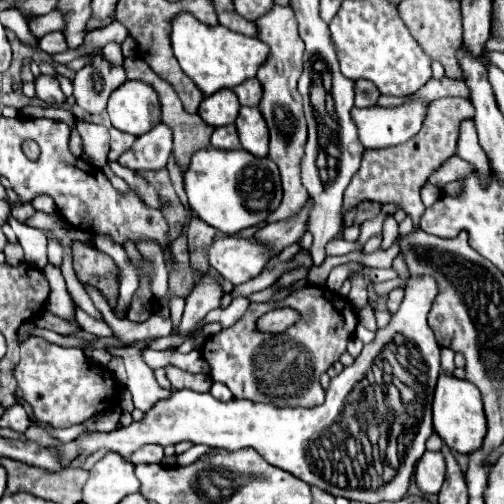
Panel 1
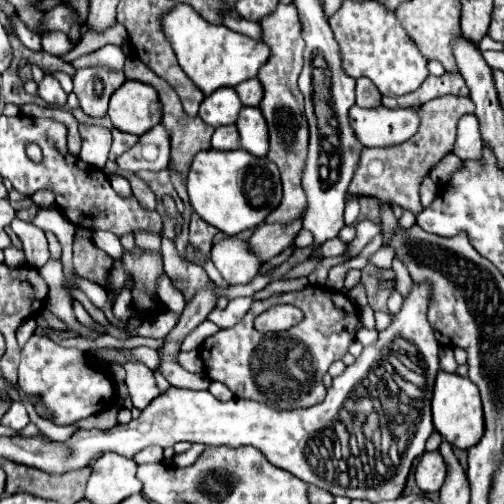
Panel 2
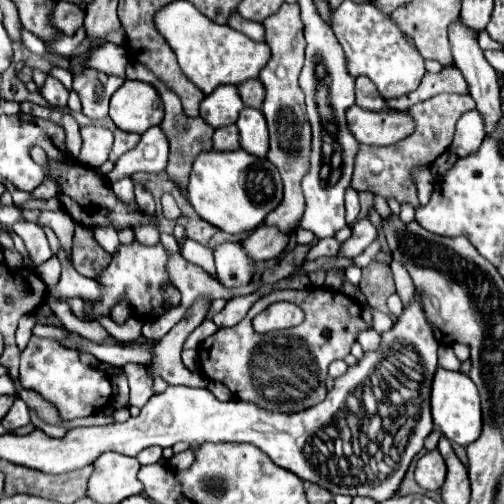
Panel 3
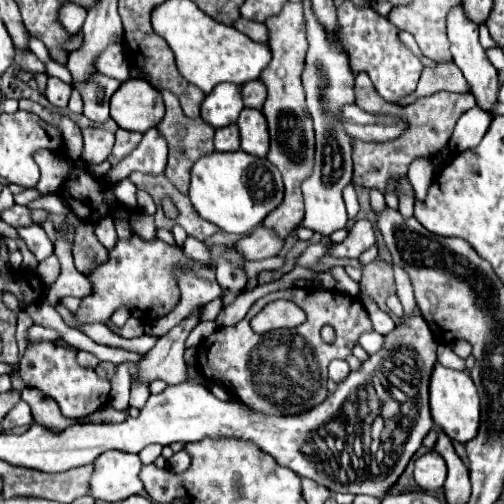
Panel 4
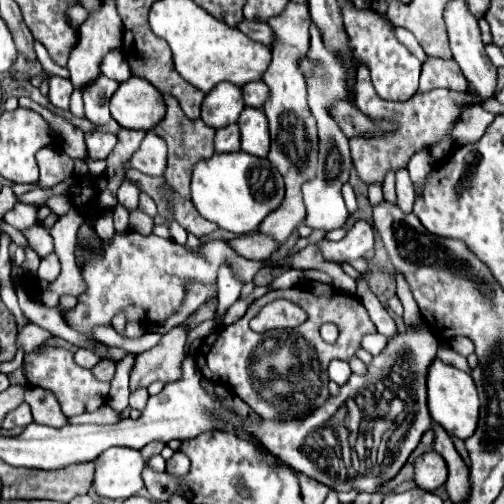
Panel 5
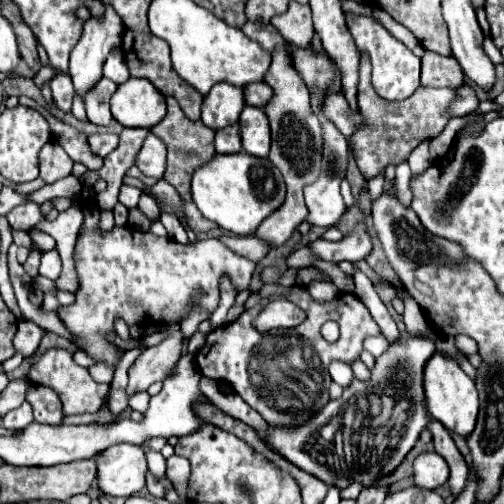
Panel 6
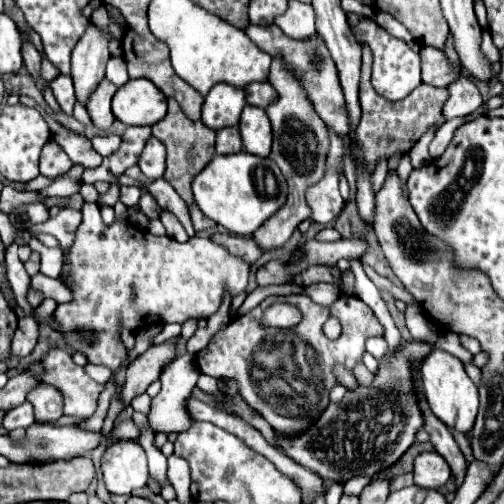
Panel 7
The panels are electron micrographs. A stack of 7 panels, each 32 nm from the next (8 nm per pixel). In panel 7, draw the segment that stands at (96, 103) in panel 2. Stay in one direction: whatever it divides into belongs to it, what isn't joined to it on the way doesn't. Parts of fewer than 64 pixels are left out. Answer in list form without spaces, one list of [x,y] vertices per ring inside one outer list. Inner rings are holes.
[[[102,80],[96,88],[96,92],[92,92],[92,100],[88,100],[88,114],[90,114],[90,120],[96,122],[98,128],[110,128],[112,122],[116,120],[112,110],[110,110],[110,100],[116,92],[116,86],[110,82],[110,80]]]

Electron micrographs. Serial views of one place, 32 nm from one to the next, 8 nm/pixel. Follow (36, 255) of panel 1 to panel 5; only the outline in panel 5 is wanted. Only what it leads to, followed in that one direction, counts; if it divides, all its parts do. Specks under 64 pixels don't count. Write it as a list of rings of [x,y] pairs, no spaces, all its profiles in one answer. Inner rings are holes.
[[[34,224],[34,226],[28,228],[28,230],[22,230],[22,234],[26,236],[28,246],[30,246],[40,258],[44,258],[44,256],[48,256],[50,252],[54,252],[52,236],[50,236],[40,224]]]

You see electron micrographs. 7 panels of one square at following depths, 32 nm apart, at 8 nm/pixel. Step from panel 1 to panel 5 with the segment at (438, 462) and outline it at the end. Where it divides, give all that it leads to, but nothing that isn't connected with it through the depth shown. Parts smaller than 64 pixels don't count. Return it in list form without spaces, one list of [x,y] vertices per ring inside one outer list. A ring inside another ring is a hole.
[[[426,452],[414,462],[414,482],[418,488],[434,492],[446,482],[448,468],[444,458],[438,452]]]

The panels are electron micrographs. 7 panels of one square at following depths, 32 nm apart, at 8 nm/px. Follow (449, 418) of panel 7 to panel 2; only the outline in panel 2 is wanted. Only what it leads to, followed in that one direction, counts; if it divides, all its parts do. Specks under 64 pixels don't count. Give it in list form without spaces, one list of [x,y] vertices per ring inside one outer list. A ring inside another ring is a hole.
[[[444,370],[438,372],[432,396],[432,416],[436,432],[440,432],[440,436],[454,448],[466,450],[470,446],[476,446],[476,442],[480,442],[480,436],[484,434],[484,414],[478,388],[468,378],[462,378],[458,374],[448,374]]]

